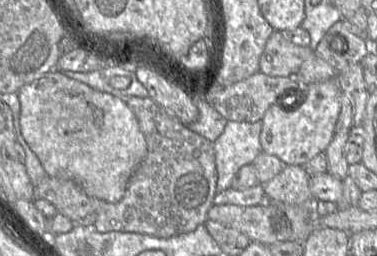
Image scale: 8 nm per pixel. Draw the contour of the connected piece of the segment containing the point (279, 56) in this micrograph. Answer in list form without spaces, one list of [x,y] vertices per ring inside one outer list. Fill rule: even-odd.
[[[274,31],[260,57],[260,71],[268,76],[288,77],[296,73],[313,50],[299,46]]]

